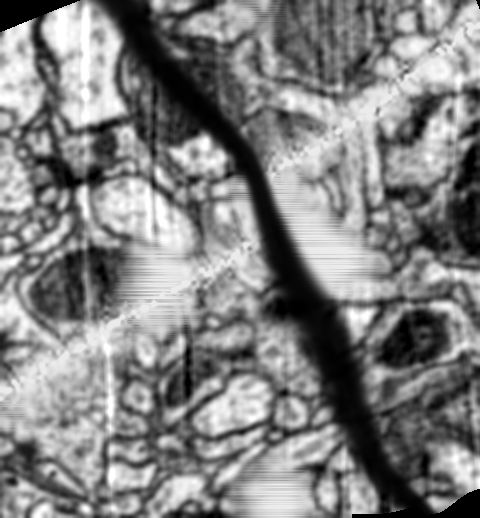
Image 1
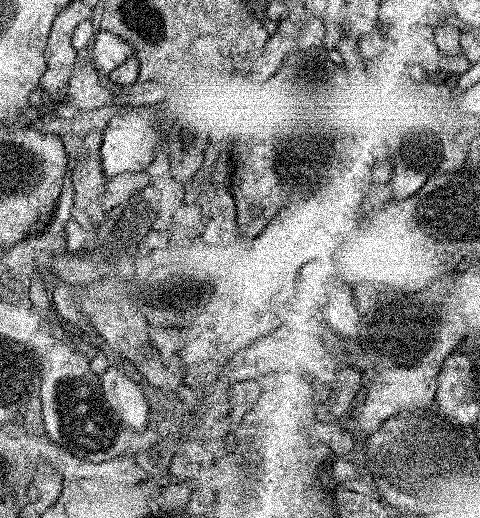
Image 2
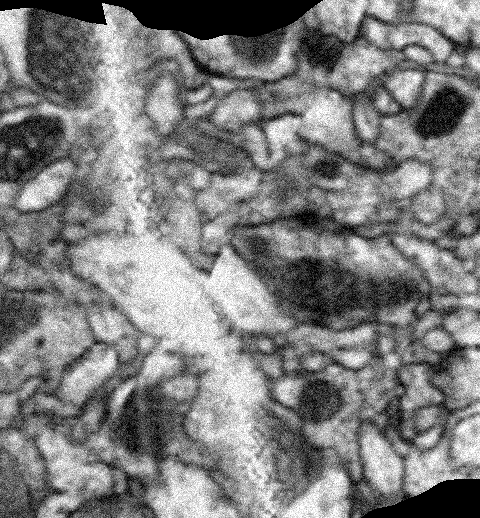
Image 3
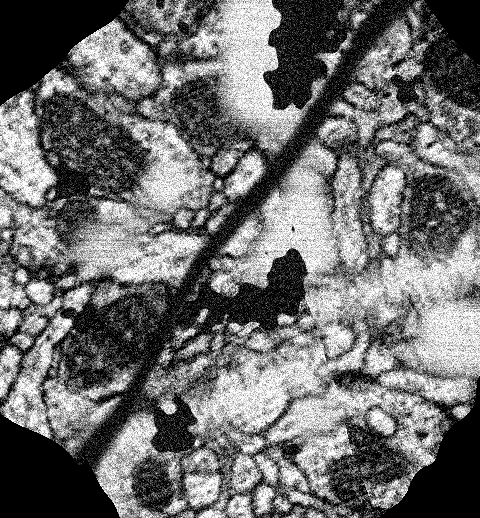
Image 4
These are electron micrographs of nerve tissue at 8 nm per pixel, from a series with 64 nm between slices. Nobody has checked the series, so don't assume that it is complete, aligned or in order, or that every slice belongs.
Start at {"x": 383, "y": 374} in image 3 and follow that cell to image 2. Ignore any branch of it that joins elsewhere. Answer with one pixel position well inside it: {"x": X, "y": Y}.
{"x": 428, "y": 136}

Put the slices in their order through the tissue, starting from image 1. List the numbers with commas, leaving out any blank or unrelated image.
1, 4, 2, 3

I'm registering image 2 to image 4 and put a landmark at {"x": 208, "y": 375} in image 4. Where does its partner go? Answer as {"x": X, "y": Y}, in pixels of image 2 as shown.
{"x": 177, "y": 161}

